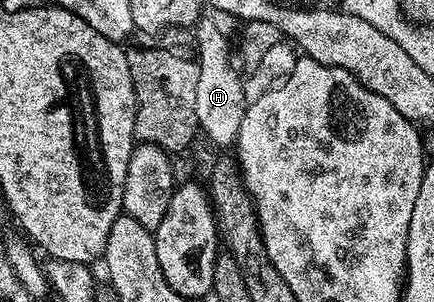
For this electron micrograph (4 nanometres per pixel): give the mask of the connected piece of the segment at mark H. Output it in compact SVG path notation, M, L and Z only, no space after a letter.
M201 16L194 26L196 32L196 115L199 130L218 147L230 148L237 140L240 121L248 103L244 85L230 61L229 38L220 31L211 16Z

